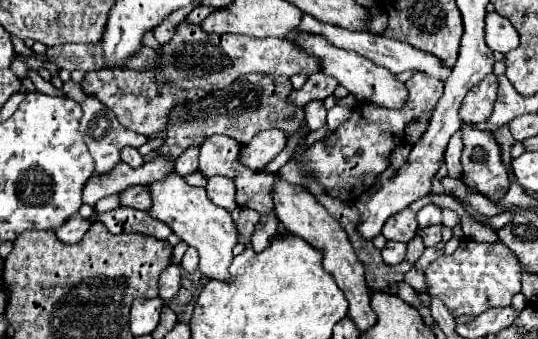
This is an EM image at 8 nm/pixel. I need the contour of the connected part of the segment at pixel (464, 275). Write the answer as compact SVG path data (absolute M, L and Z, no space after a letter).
M462 238L452 256L440 256L426 268L426 282L430 296L440 298L450 314L482 314L488 308L510 306L514 294L520 292L520 260L506 248L506 244L480 244Z

